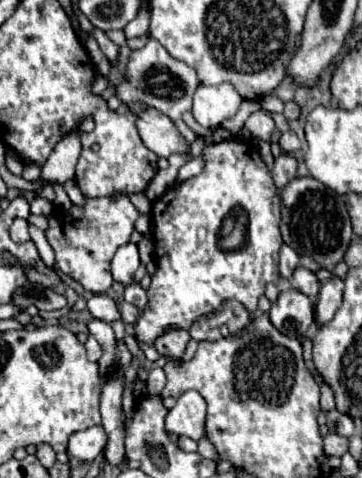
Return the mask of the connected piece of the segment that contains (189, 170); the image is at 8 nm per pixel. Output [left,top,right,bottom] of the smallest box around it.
[178,135,204,181]

